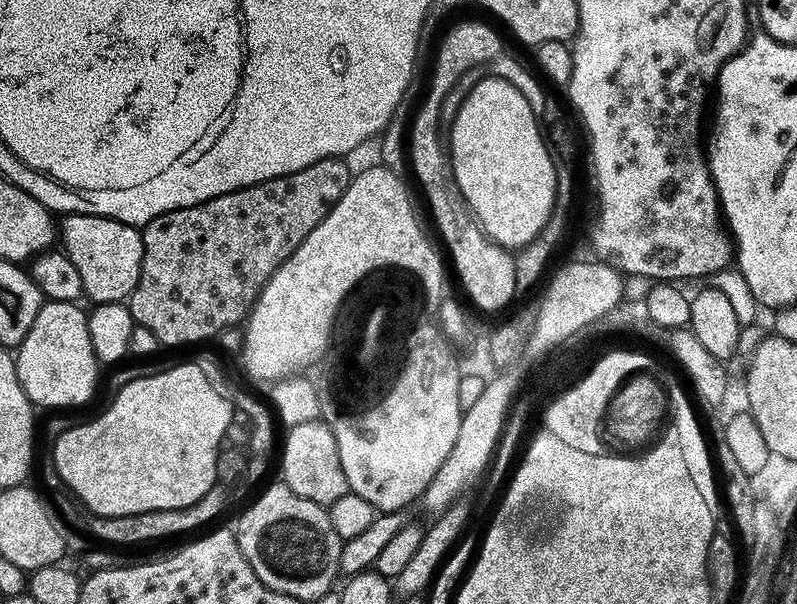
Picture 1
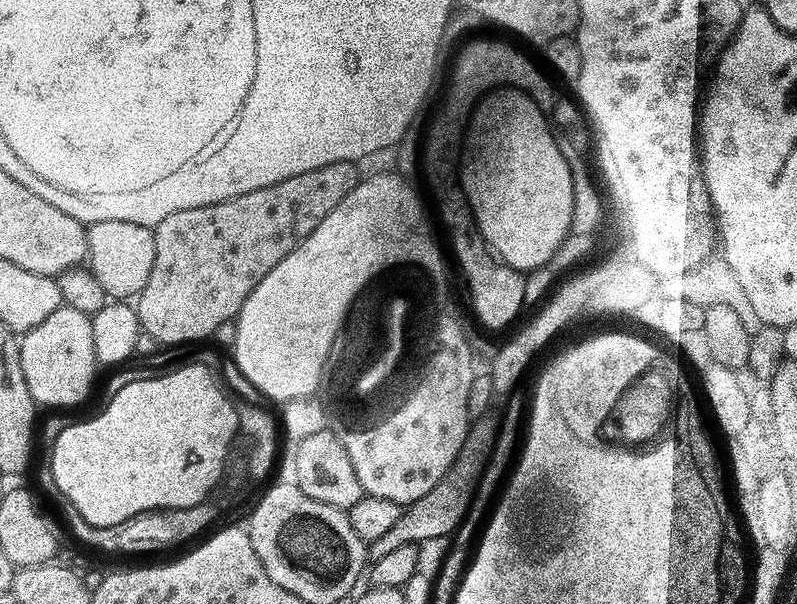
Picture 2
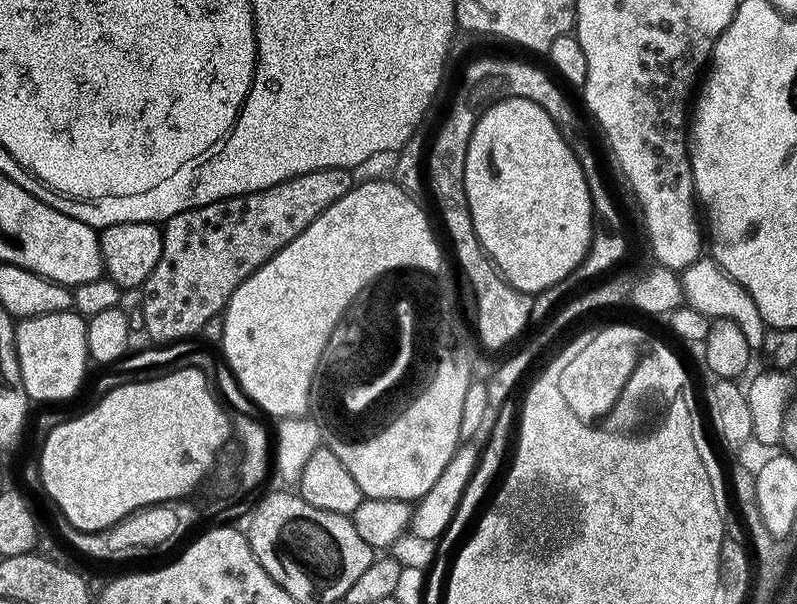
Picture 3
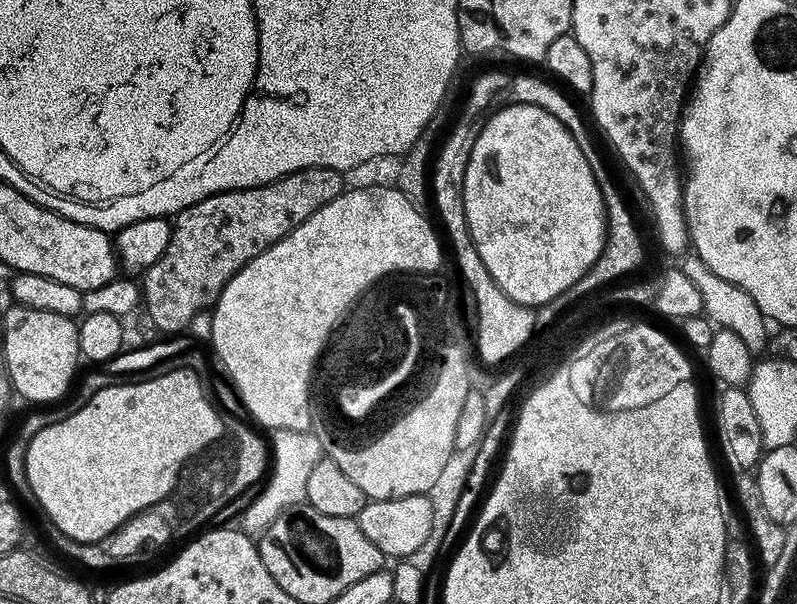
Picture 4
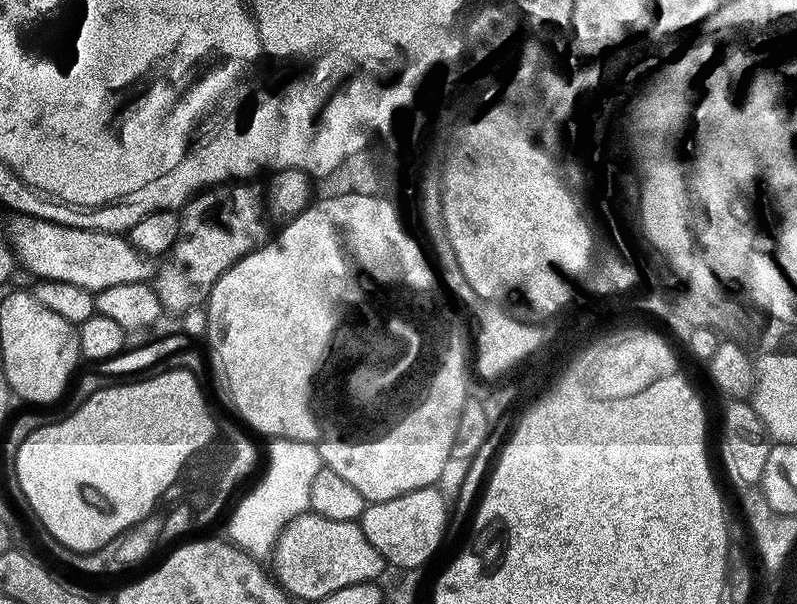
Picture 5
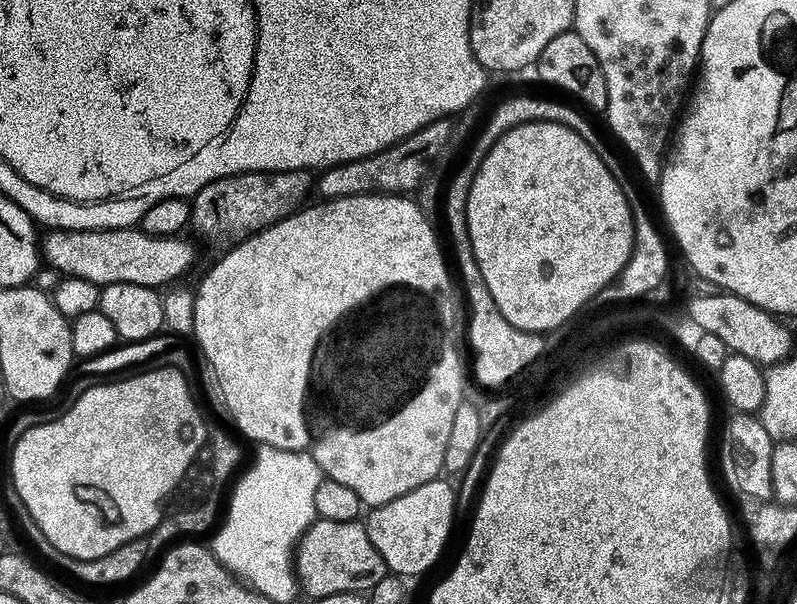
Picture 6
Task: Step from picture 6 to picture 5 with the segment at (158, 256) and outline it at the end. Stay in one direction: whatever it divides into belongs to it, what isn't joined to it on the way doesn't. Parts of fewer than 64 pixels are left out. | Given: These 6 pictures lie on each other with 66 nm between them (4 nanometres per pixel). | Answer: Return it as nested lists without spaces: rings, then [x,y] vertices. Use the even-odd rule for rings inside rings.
[[[16,214],[9,222],[6,235],[13,253],[40,280],[74,282],[93,294],[106,286],[122,286],[122,282],[148,282],[154,276],[154,260],[132,245],[127,235],[118,232],[99,232],[54,221],[39,220],[33,216]]]

